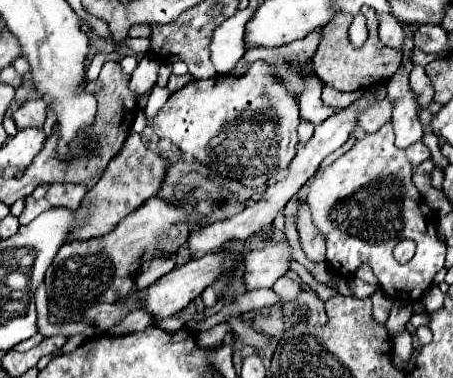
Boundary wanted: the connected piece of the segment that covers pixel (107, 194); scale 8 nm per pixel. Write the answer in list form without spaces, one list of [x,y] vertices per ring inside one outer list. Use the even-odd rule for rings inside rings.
[[[131,131],[123,143],[119,155],[115,155],[111,159],[111,163],[107,165],[99,183],[93,189],[89,189],[87,195],[83,197],[83,203],[75,211],[77,227],[69,231],[67,241],[89,241],[93,237],[101,237],[101,235],[113,231],[115,225],[123,217],[127,217],[131,211],[141,207],[149,197],[153,197],[159,191],[159,185],[165,175],[165,167],[167,167],[167,159],[149,151],[141,143],[139,133]]]

